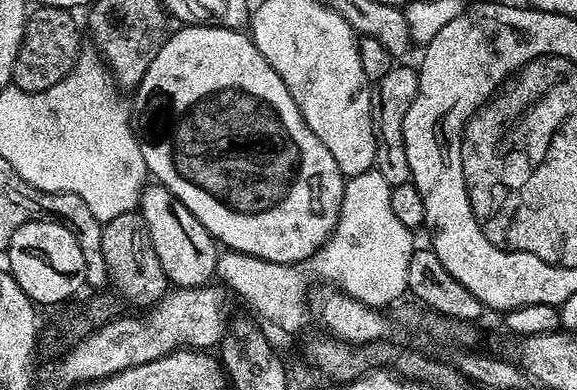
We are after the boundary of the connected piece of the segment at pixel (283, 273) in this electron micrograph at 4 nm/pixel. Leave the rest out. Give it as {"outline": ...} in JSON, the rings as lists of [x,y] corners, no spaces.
{"outline":[[[223,250],[220,251],[219,261],[215,264],[215,276],[223,279],[233,291],[244,296],[269,323],[276,324],[277,327],[284,328],[287,332],[295,332],[307,320],[307,304],[303,301],[303,295],[307,292],[307,267],[306,263],[278,264],[244,252]]]}

